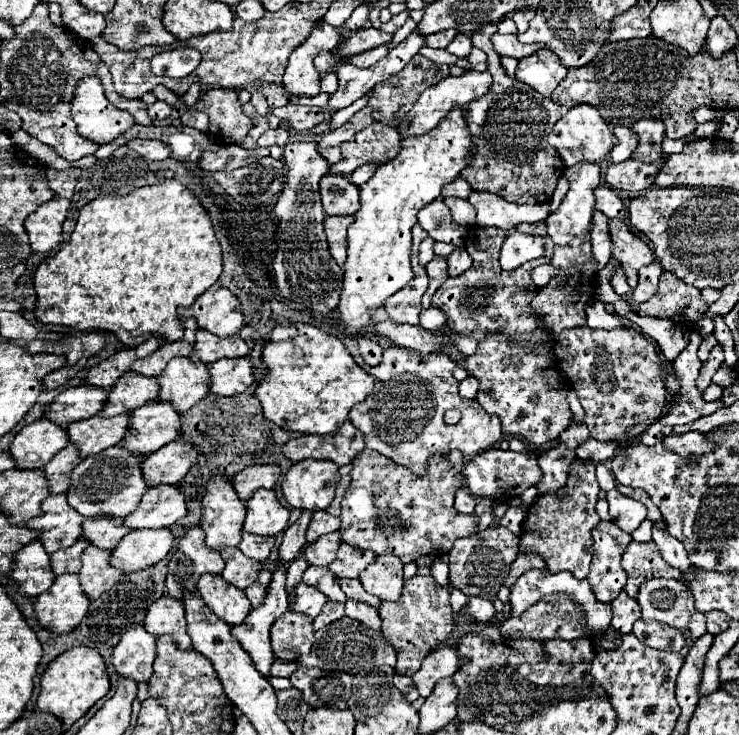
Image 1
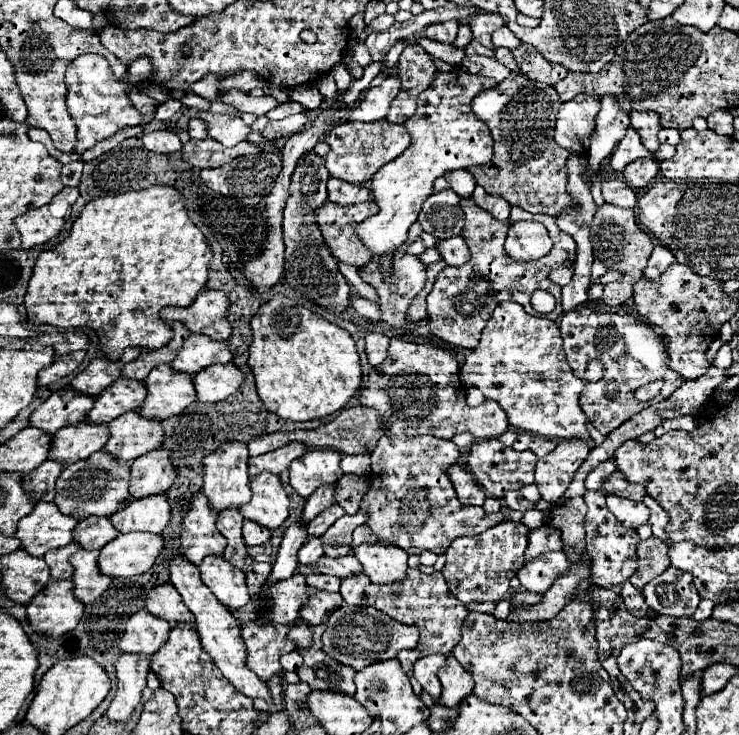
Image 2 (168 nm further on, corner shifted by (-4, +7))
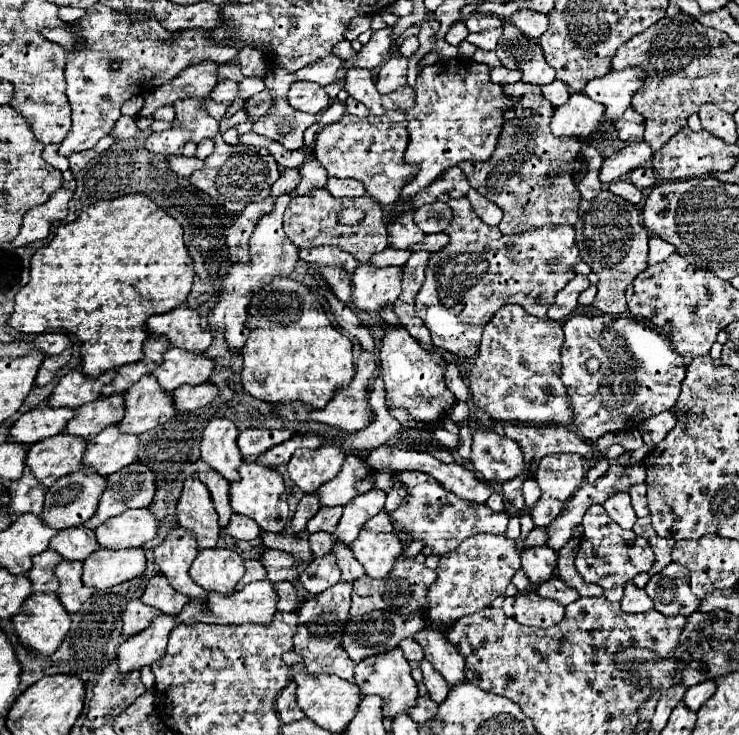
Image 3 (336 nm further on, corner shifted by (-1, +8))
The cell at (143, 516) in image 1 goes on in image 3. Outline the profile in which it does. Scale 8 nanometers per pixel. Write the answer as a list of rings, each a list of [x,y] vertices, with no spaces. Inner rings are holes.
[[[147,508],[127,510],[121,516],[115,516],[103,522],[97,530],[97,544],[109,550],[123,548],[141,548],[145,542],[153,540],[157,532],[157,520]]]

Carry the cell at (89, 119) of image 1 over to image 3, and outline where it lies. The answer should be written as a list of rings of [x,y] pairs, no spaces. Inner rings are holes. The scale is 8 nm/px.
[[[93,4],[91,8],[87,8],[85,16],[75,24],[69,24],[65,28],[45,28],[41,34],[49,42],[63,46],[67,52],[65,78],[67,98],[73,110],[73,126],[67,138],[59,144],[61,156],[91,150],[103,136],[111,132],[121,116],[121,104],[133,94],[143,94],[165,84],[189,64],[197,64],[203,60],[227,64],[237,60],[237,50],[213,40],[207,28],[187,28],[169,34],[155,16],[131,16],[103,4]],[[75,40],[83,40],[85,46],[81,50],[73,50]],[[113,62],[119,64],[117,70],[113,70]]]

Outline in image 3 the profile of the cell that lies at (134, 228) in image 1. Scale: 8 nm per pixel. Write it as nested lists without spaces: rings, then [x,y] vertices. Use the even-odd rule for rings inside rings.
[[[127,194],[127,196],[121,196],[121,198],[109,200],[109,202],[99,202],[95,206],[85,206],[81,216],[75,222],[57,228],[53,240],[49,244],[45,244],[43,248],[39,248],[35,252],[35,256],[31,258],[31,280],[29,280],[29,284],[25,284],[17,292],[15,308],[13,308],[13,314],[9,316],[9,320],[7,320],[7,324],[11,328],[15,328],[17,332],[23,332],[23,334],[43,334],[43,332],[55,330],[55,328],[63,328],[63,330],[75,334],[81,340],[81,366],[83,366],[81,372],[89,378],[97,378],[97,376],[101,376],[103,372],[107,372],[111,368],[119,368],[119,366],[133,364],[133,362],[141,360],[143,358],[141,346],[143,346],[143,340],[147,340],[147,336],[149,336],[145,326],[143,326],[145,320],[149,316],[165,314],[165,312],[171,312],[177,306],[181,306],[185,302],[187,294],[191,292],[191,284],[193,284],[193,262],[191,262],[191,256],[189,256],[189,252],[183,244],[181,224],[177,224],[177,220],[167,216],[167,212],[163,212],[161,208],[155,208],[155,204],[151,204],[151,200],[145,194]]]

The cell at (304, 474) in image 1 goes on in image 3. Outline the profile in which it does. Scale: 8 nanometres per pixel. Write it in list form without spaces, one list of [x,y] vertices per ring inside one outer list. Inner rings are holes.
[[[327,444],[317,450],[295,450],[287,464],[289,478],[303,492],[317,492],[327,480],[333,480],[343,466],[345,452],[337,444]]]

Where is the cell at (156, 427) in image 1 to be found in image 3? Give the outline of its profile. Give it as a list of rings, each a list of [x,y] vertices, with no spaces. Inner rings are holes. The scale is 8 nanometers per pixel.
[[[117,426],[105,428],[95,440],[87,442],[83,466],[91,466],[97,474],[109,476],[135,462],[139,448],[137,436],[123,436]]]

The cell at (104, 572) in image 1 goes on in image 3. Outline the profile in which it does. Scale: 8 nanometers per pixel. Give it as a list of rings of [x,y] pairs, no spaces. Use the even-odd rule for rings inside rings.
[[[59,562],[53,570],[53,574],[59,580],[59,590],[57,596],[61,604],[67,608],[69,614],[75,614],[85,600],[91,598],[91,588],[83,588],[83,582],[79,580],[81,576],[81,562]]]

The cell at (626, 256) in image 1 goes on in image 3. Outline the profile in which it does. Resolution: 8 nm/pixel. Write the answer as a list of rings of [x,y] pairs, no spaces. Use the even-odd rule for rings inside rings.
[[[603,188],[593,200],[581,200],[579,204],[579,220],[575,224],[575,244],[579,248],[579,256],[583,262],[591,266],[591,272],[599,276],[597,296],[593,306],[603,314],[617,316],[627,312],[625,288],[633,282],[633,278],[647,268],[647,242],[649,232],[643,226],[639,210],[635,204],[615,196],[607,188]]]

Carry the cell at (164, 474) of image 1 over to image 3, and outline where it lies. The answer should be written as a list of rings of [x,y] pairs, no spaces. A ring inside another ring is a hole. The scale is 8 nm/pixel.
[[[139,462],[121,468],[105,480],[107,488],[101,492],[97,512],[83,524],[89,530],[95,530],[105,520],[119,516],[129,508],[147,508],[155,494],[155,474]]]

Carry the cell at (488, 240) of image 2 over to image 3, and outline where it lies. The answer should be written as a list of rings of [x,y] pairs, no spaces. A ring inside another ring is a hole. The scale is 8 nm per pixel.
[[[457,198],[457,200],[451,200],[449,202],[449,208],[453,210],[453,220],[451,224],[447,226],[445,234],[449,236],[449,244],[437,252],[431,254],[429,258],[429,264],[425,268],[425,282],[415,298],[415,310],[417,310],[417,316],[423,320],[423,324],[429,328],[431,332],[431,338],[433,338],[433,344],[441,350],[447,350],[459,358],[471,358],[477,354],[479,350],[479,344],[481,344],[481,332],[483,332],[483,326],[495,316],[495,312],[505,306],[505,304],[519,304],[521,308],[525,308],[525,312],[529,312],[531,316],[539,316],[539,318],[545,318],[547,316],[547,308],[553,304],[555,300],[555,294],[569,282],[575,278],[575,272],[571,270],[571,266],[575,266],[579,262],[579,250],[575,248],[575,232],[571,226],[555,226],[555,228],[539,228],[535,232],[525,232],[523,236],[503,236],[499,232],[497,226],[487,226],[479,220],[479,216],[475,216],[475,212],[471,212],[471,206],[467,204],[467,198]]]

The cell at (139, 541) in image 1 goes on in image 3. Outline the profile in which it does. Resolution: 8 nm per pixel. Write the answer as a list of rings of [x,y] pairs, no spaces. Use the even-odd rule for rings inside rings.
[[[99,548],[83,562],[81,582],[83,586],[103,592],[111,586],[117,586],[121,582],[139,576],[143,570],[145,570],[145,554],[141,548],[129,548],[123,552],[119,550],[111,552],[107,548]]]

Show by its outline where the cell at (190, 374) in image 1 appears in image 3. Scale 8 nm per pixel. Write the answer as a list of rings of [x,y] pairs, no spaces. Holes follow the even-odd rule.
[[[151,374],[141,376],[137,384],[125,392],[125,416],[119,422],[123,434],[143,434],[155,426],[165,424],[173,418],[175,408],[171,408],[171,396],[163,394],[159,384]]]

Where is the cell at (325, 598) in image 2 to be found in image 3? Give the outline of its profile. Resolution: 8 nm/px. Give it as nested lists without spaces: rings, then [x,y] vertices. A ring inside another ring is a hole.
[[[277,582],[275,590],[277,590],[277,596],[279,596],[277,608],[281,612],[293,612],[293,610],[297,610],[299,600],[297,600],[295,588],[291,588],[291,582]]]

